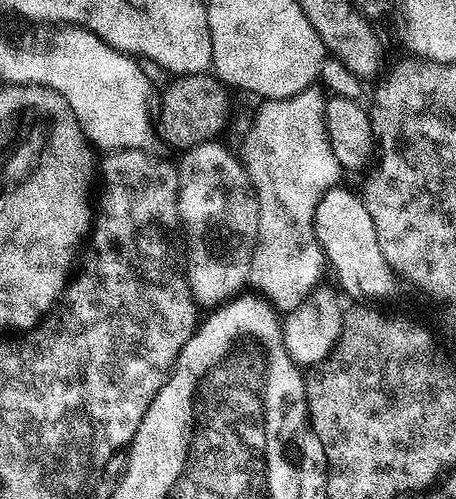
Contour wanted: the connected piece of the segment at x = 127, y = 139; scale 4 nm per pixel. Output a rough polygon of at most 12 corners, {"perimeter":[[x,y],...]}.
{"perimeter":[[96,34],[26,54],[103,151],[146,150],[150,78]]}

